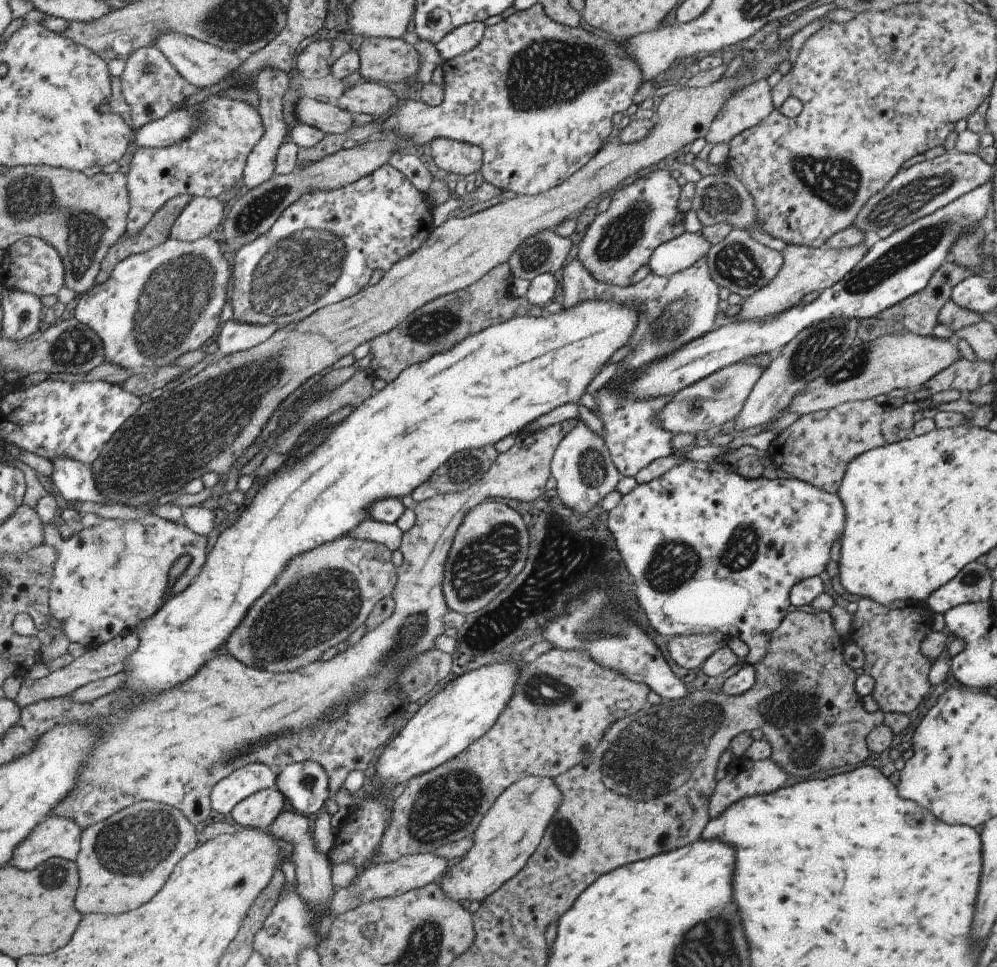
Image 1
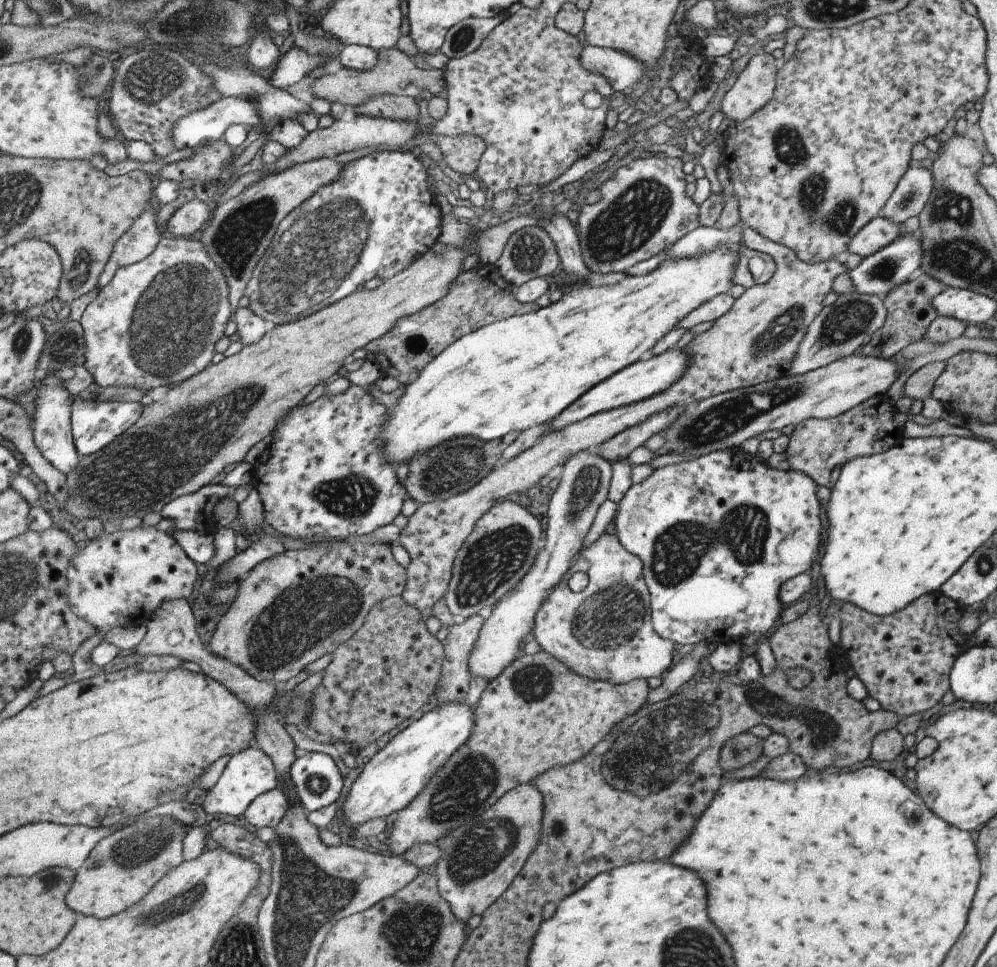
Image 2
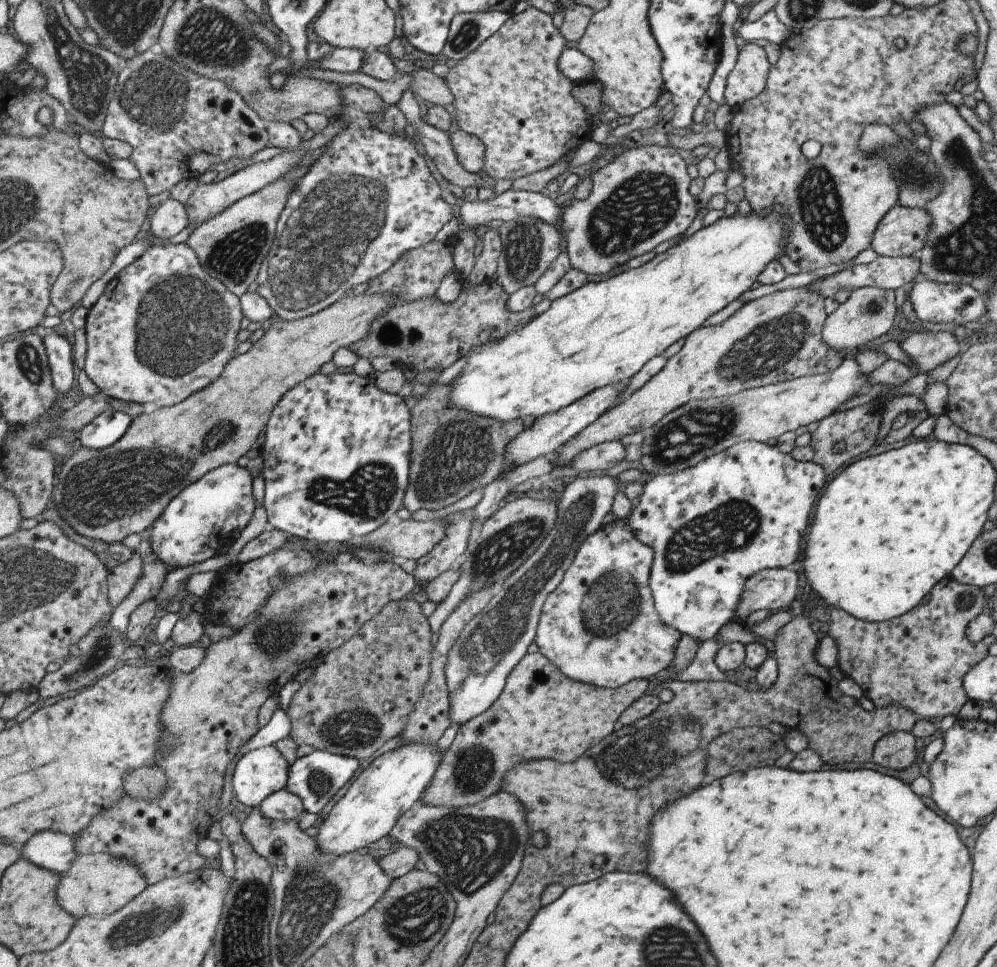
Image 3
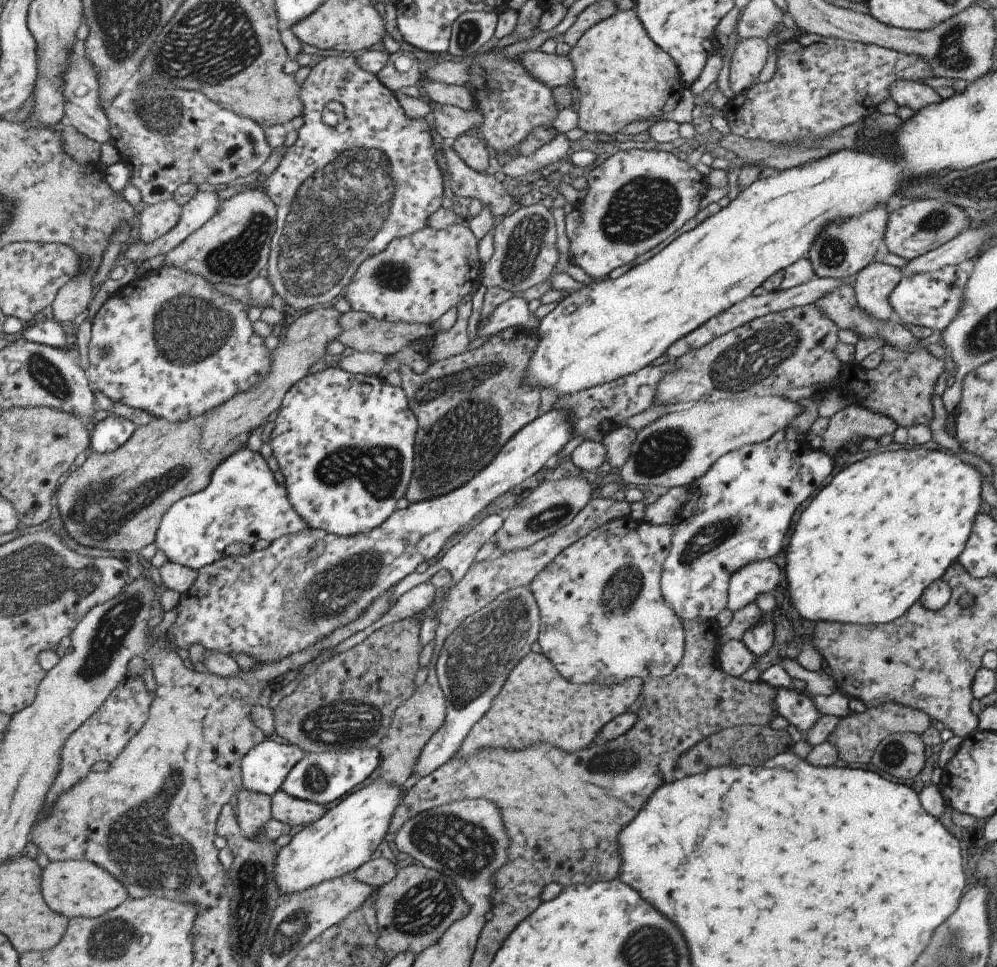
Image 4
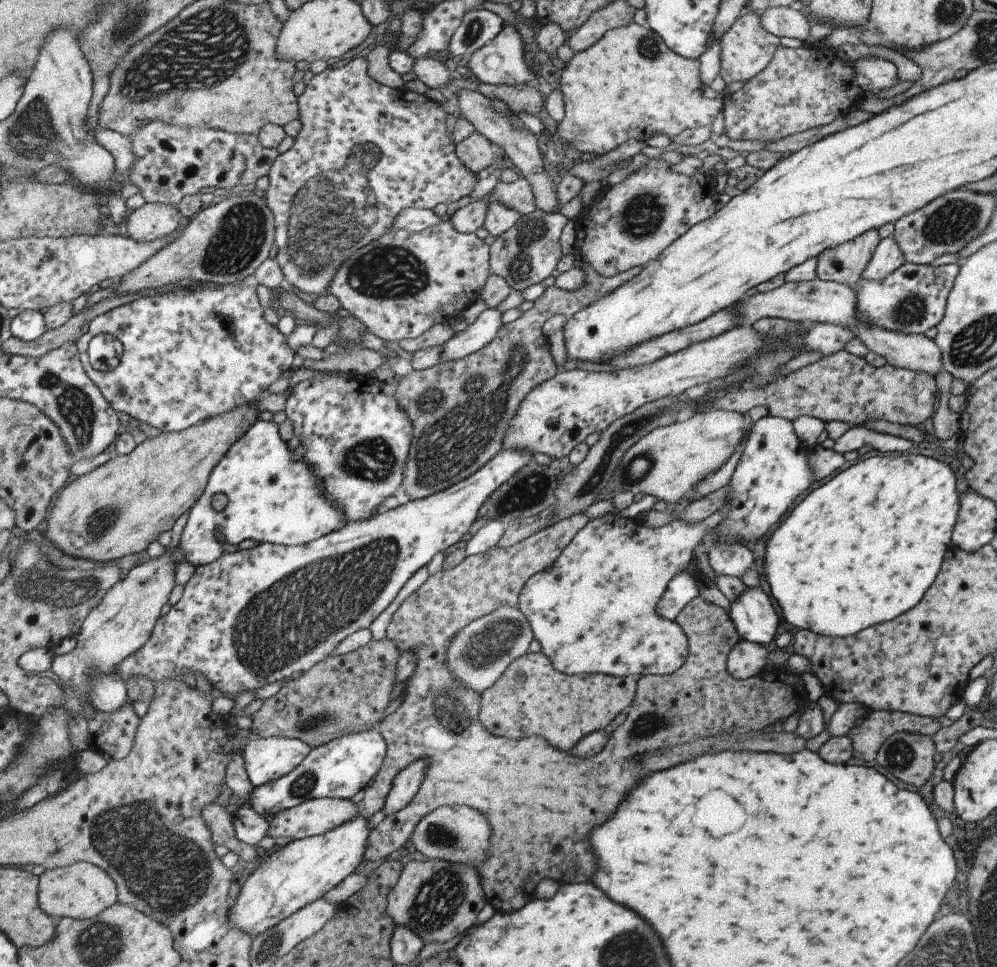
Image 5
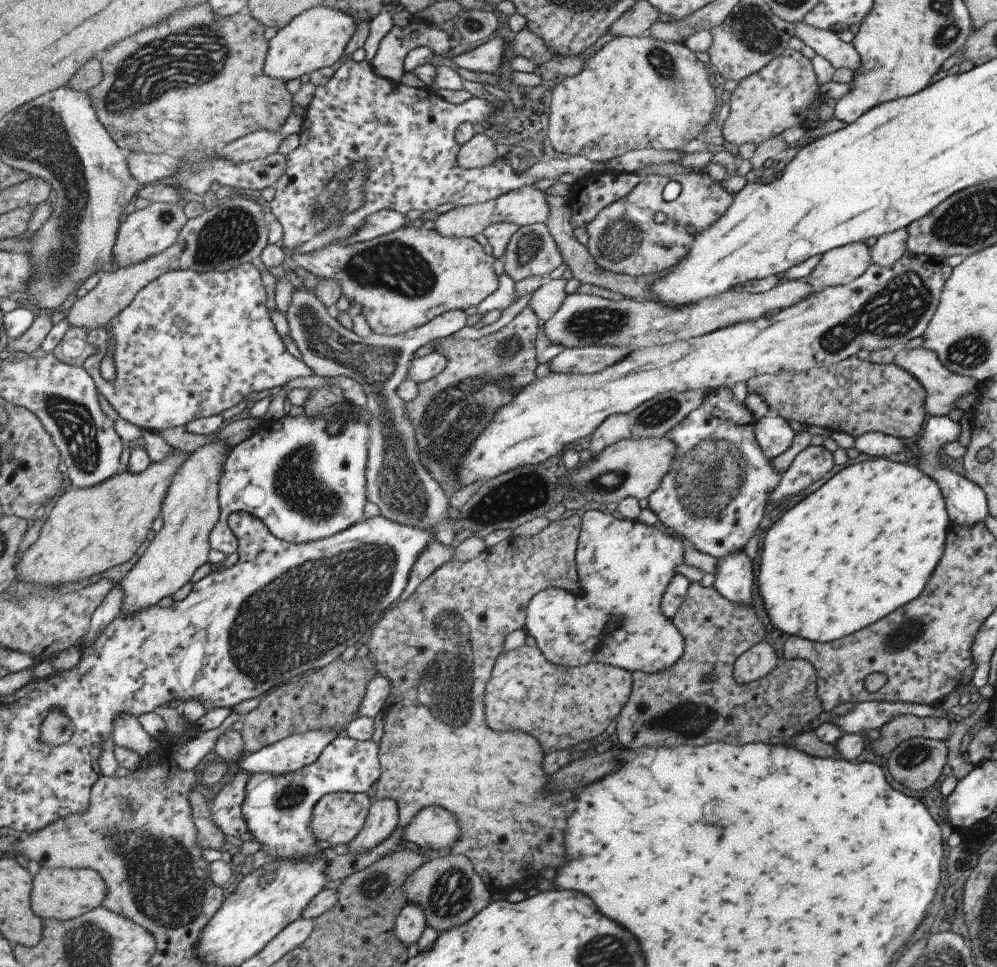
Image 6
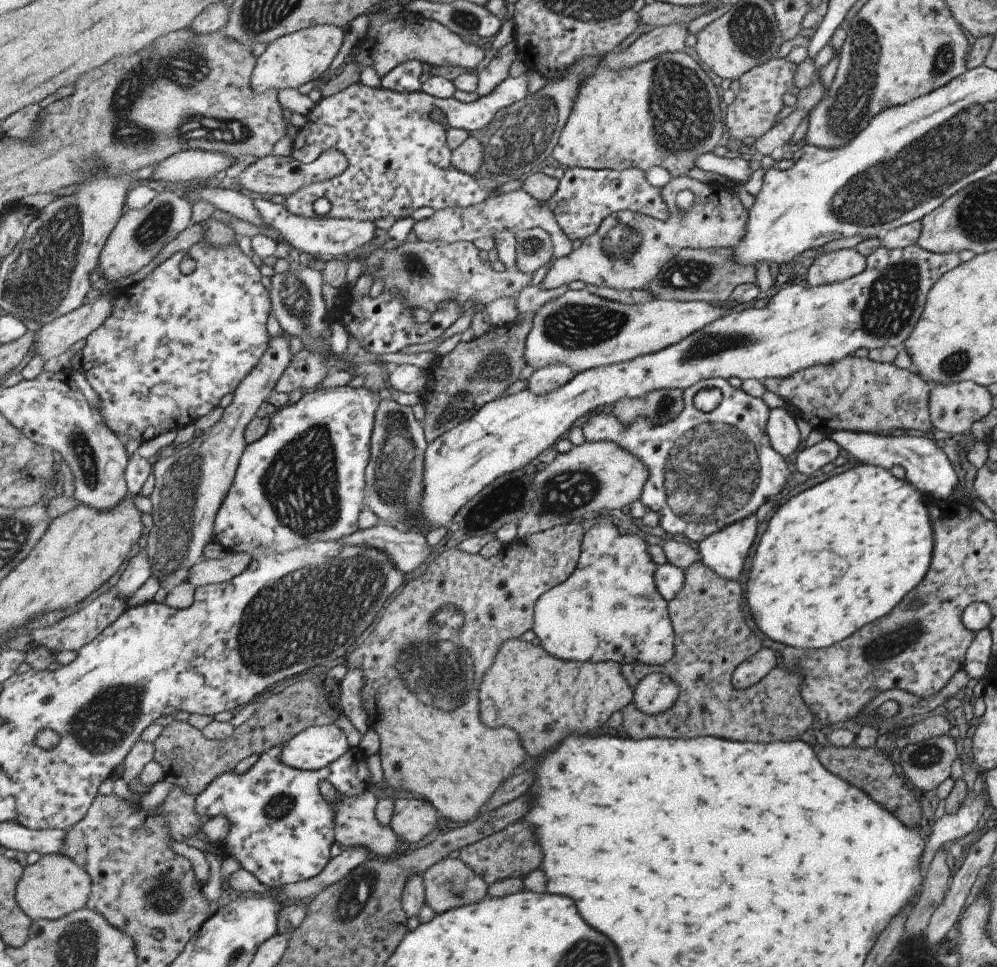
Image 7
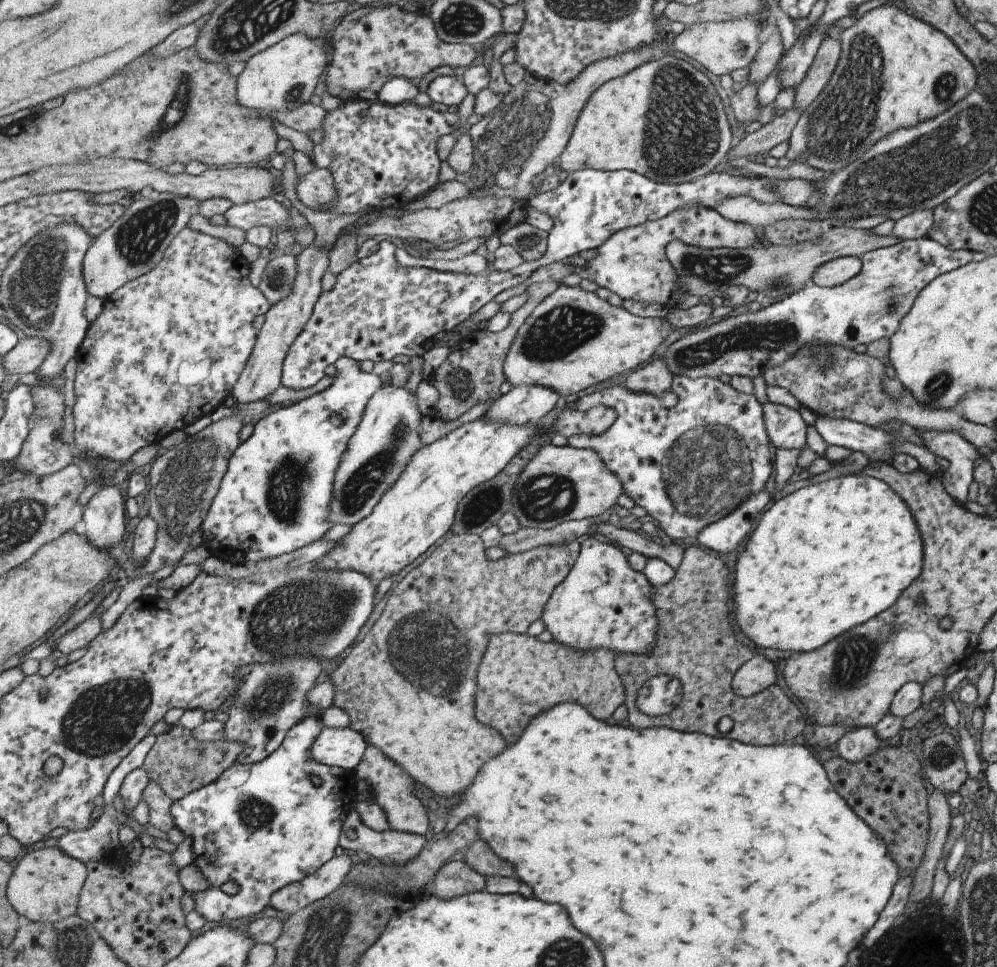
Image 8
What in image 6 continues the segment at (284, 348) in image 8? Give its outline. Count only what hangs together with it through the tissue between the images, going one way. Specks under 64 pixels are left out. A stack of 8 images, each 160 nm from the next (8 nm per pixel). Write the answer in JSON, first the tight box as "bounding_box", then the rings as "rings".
{"bounding_box":[120,439,233,615],"rings":[[[223,439],[208,442],[189,453],[178,468],[163,501],[163,526],[157,530],[140,559],[121,580],[126,599],[120,615],[142,611],[155,606],[167,596],[172,597],[190,582],[193,574],[203,564],[209,562],[211,533],[222,519],[220,483],[231,448],[233,446]]]}

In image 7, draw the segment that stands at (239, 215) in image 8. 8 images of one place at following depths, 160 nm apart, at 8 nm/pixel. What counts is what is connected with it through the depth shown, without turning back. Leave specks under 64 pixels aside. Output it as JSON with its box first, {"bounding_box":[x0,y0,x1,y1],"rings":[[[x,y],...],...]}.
{"bounding_box":[254,198,375,256],"rings":[[[265,198],[254,200],[259,214],[262,216],[264,223],[273,229],[276,229],[284,238],[295,248],[310,255],[321,256],[341,256],[341,254],[351,254],[359,250],[359,246],[367,244],[373,236],[375,227],[372,221],[356,221],[349,219],[334,219],[329,216],[318,216],[317,218],[307,218],[293,214],[284,203],[276,204]]]}

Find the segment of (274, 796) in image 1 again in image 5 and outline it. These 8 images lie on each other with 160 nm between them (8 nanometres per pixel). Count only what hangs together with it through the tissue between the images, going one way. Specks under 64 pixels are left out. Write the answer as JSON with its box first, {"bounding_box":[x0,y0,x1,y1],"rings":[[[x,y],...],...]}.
{"bounding_box":[268,797,359,839],"rings":[[[321,797],[308,800],[299,806],[275,814],[269,825],[268,836],[281,838],[304,839],[322,835],[337,828],[341,823],[350,821],[358,816],[359,803],[355,804],[350,799],[338,799],[331,797]]]}

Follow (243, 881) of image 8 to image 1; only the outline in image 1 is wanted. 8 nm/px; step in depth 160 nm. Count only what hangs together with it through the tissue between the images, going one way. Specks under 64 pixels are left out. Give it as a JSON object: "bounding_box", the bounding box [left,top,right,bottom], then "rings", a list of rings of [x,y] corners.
{"bounding_box":[276,760,332,818],"rings":[[[314,760],[291,763],[278,773],[276,786],[293,809],[312,818],[332,796],[327,769]]]}

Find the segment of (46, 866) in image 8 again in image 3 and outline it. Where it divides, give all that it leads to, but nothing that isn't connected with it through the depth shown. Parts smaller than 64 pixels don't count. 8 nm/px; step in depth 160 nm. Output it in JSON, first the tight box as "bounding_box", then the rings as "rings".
{"bounding_box":[58,853,148,916],"rings":[[[91,853],[79,855],[72,867],[63,873],[58,886],[59,904],[73,916],[111,916],[139,896],[148,886],[145,875],[129,859]]]}

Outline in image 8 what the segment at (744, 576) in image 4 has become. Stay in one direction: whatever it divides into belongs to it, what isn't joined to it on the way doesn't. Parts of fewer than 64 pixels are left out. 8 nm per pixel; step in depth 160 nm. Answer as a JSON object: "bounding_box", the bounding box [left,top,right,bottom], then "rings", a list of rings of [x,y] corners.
{"bounding_box":[567,375,771,538],"rings":[[[672,375],[670,390],[677,396],[673,408],[665,409],[659,398],[649,393],[631,392],[620,382],[602,389],[586,391],[571,400],[575,408],[585,410],[595,405],[612,408],[616,417],[603,434],[567,437],[567,446],[593,451],[604,467],[616,476],[622,492],[634,504],[652,516],[669,538],[691,538],[706,525],[729,514],[745,497],[765,488],[771,474],[771,452],[767,445],[761,404],[753,394],[735,391],[729,383],[715,377]]]}

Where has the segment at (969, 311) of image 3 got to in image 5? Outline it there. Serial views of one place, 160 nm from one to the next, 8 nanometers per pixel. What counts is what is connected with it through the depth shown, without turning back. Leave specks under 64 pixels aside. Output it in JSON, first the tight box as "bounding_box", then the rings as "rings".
{"bounding_box":[851,262,959,335],"rings":[[[903,262],[899,268],[878,281],[859,278],[851,286],[855,295],[854,319],[887,331],[921,335],[936,326],[942,317],[946,298],[959,267],[956,265],[914,265]]]}

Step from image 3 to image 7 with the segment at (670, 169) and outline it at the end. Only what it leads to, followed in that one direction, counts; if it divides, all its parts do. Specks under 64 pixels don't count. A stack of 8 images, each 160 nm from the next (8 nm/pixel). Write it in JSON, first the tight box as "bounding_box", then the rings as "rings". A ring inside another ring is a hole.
{"bounding_box":[535,176,748,291],"rings":[[[685,176],[670,179],[661,192],[668,212],[664,221],[631,211],[607,215],[597,230],[583,239],[576,250],[566,257],[555,259],[535,287],[548,291],[573,280],[582,280],[617,291],[647,289],[661,267],[682,248],[727,248],[740,243],[748,214],[737,199],[737,194],[730,188],[717,183],[704,184]],[[681,190],[690,190],[694,194],[694,204],[685,216],[679,214],[675,203],[677,192]]]}

